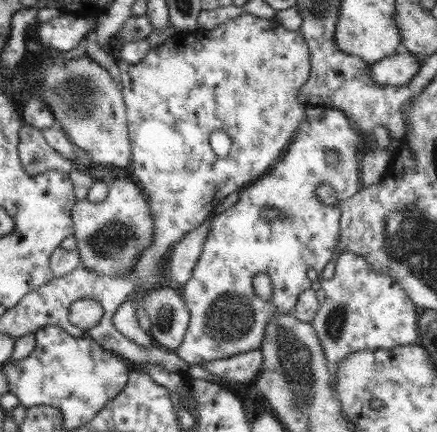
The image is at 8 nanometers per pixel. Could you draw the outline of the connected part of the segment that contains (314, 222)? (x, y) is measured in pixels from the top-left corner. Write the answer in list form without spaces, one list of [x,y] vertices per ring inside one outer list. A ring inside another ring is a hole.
[[[324,108],[320,116],[300,122],[289,147],[270,172],[241,189],[238,203],[217,215],[204,241],[192,277],[185,283],[184,292],[181,292],[190,319],[186,335],[174,352],[189,366],[202,365],[206,361],[224,359],[259,349],[264,341],[264,330],[268,320],[276,312],[291,311],[297,303],[298,296],[311,288],[308,271],[315,269],[320,274],[336,253],[336,245],[340,243],[339,203],[351,199],[362,188],[361,165],[358,159],[360,145],[362,134],[344,112],[336,108]],[[323,184],[332,187],[338,203],[324,204],[318,200],[315,192]],[[264,208],[276,208],[283,215],[272,224],[265,223],[260,218]],[[258,274],[266,274],[271,279],[273,299],[270,302],[256,296],[252,288],[252,279]]]

